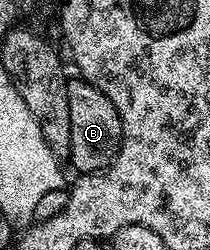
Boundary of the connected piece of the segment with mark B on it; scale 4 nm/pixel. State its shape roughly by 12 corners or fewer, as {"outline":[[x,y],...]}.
{"outline":[[86,79],[68,80],[68,162],[104,171],[121,148],[115,105]]}

